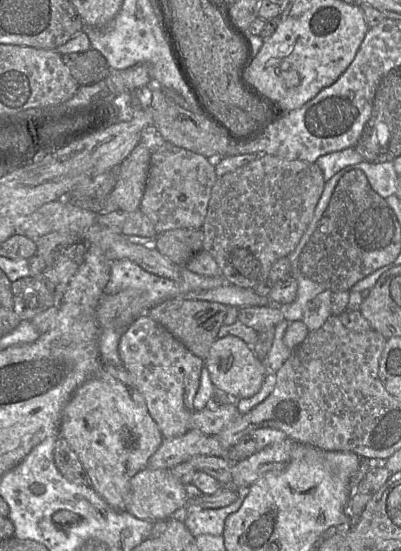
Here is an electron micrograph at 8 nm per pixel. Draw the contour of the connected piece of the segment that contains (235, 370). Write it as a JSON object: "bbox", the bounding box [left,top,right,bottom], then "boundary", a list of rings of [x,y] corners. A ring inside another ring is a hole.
{"bbox":[204,336,268,400],"boundary":[[[235,336],[217,338],[210,348],[204,366],[209,372],[216,391],[226,396],[227,400],[239,400],[254,396],[261,389],[268,374],[266,366],[256,356],[252,347]]]}

